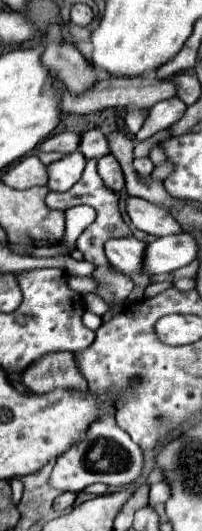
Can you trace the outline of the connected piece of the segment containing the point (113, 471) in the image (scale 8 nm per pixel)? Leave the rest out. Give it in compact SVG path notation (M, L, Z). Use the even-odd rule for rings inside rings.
M108 406L100 408L100 416L86 430L84 440L72 444L54 464L50 486L62 492L82 492L86 486L102 482L106 486L128 486L142 476L144 456L142 450L132 442L132 438L116 426L114 410Z

